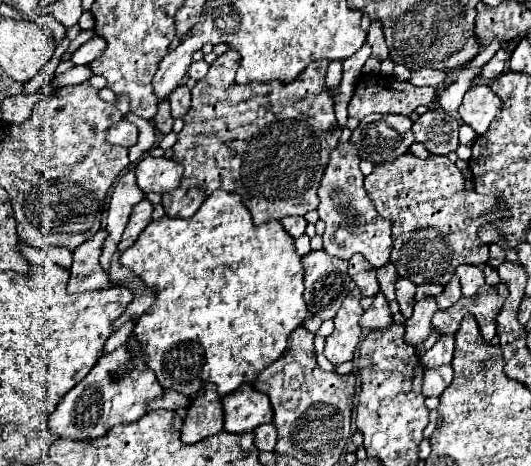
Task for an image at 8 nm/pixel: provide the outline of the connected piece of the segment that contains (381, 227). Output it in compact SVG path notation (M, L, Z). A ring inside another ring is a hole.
M340 143L330 155L330 163L318 189L318 215L326 223L324 251L338 259L350 259L354 253L362 253L370 265L378 267L384 265L390 257L392 223L380 217L372 201L366 197L366 191L362 187L364 175L360 173L358 163L358 151L350 143Z

